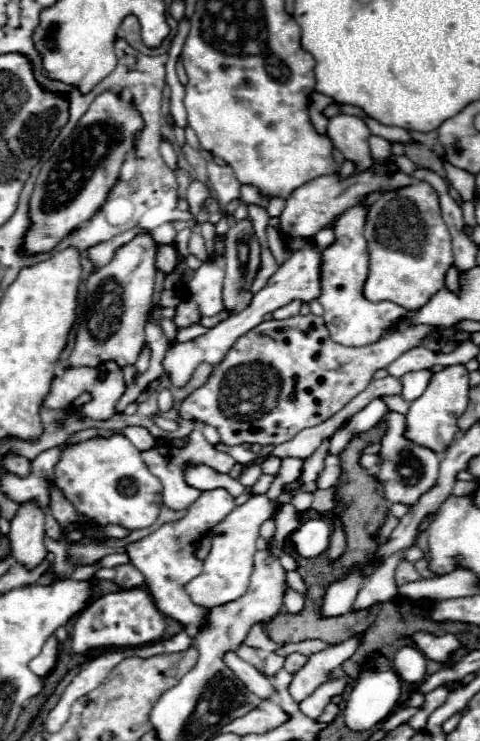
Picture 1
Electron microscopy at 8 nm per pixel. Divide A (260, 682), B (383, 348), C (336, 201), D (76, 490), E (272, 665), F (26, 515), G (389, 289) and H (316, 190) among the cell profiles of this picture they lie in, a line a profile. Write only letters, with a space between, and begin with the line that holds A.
A
B
C H
D
E
F
G

